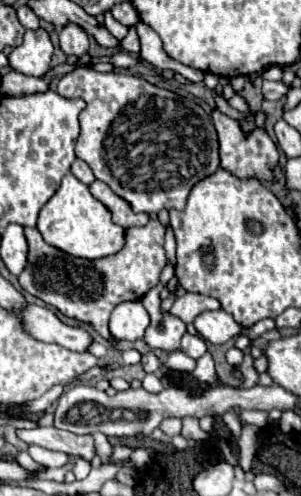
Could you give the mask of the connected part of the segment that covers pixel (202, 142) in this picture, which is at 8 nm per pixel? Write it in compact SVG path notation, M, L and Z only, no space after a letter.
M78 68L62 76L58 82L58 94L62 98L84 98L86 108L80 112L82 130L76 140L76 156L92 168L98 180L106 182L112 192L124 198L136 212L156 214L170 208L184 210L192 186L220 168L218 138L212 118L194 98L182 98L140 76L118 72L102 74L92 68Z

